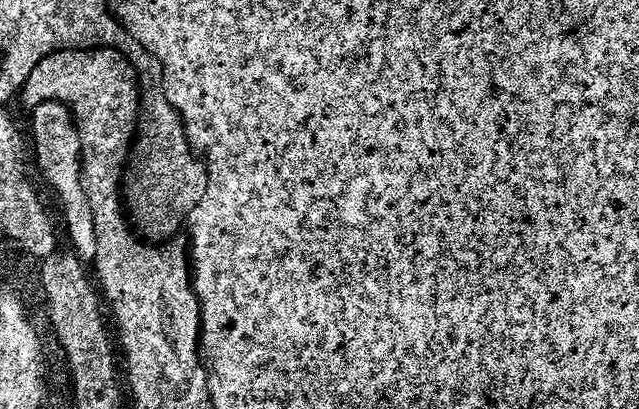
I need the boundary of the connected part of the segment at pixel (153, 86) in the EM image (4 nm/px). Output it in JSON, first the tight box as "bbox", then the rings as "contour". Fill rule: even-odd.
{"bbox":[120,49,206,245],"contour":[[[145,49],[131,50],[128,58],[138,75],[141,91],[138,125],[120,191],[133,230],[140,235],[142,231],[141,238],[145,242],[162,245],[167,242],[165,239],[177,233],[178,227],[180,231],[186,211],[202,199],[202,191],[206,191],[206,175],[202,175],[202,167],[198,167],[198,163],[190,163],[181,116],[168,101],[166,89],[156,72],[153,54]],[[186,163],[190,163],[188,173]]]}

